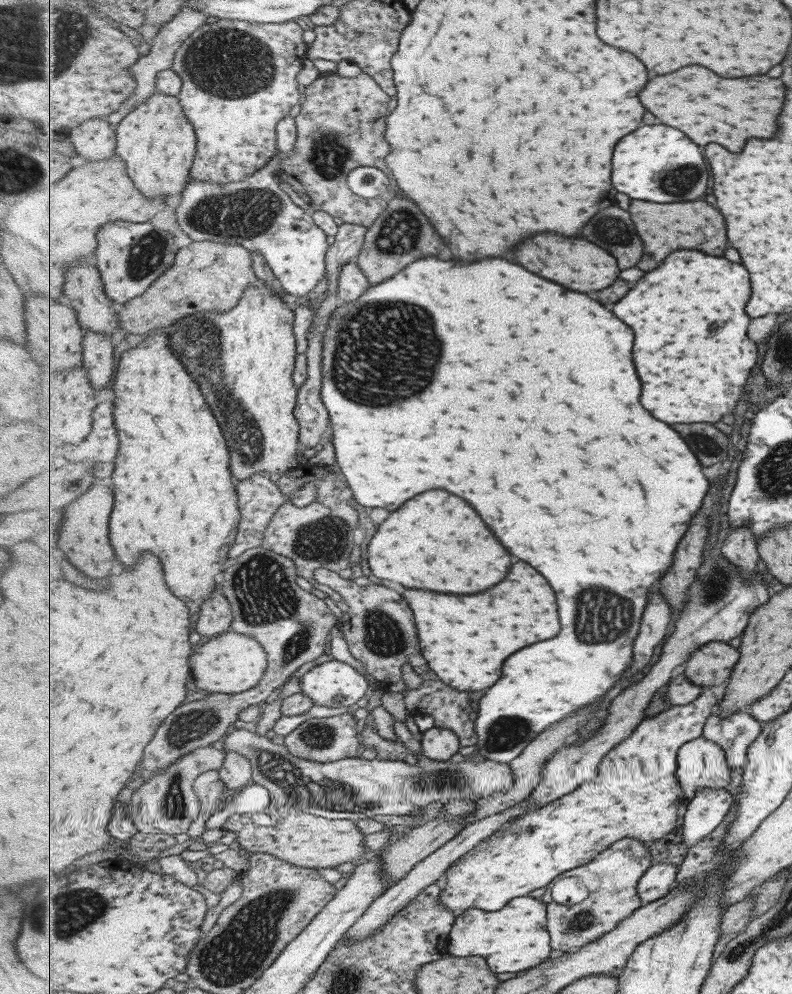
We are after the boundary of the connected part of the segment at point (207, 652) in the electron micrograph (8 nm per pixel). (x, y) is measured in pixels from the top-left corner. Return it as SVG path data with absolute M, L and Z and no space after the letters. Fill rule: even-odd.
M227 632L219 638L213 638L195 652L195 658L191 658L191 668L197 678L197 686L209 694L239 694L249 691L261 682L267 672L267 666L269 659L263 645L255 638L239 632Z

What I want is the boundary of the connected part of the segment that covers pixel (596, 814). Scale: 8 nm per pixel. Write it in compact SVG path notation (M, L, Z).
M701 692L695 702L675 705L653 718L644 718L635 732L621 741L599 765L599 775L584 782L572 793L557 798L551 805L519 816L481 845L456 861L446 873L439 894L441 906L446 910L467 910L479 906L481 910L497 912L505 908L513 898L529 896L533 890L545 888L559 874L587 865L597 854L625 838L639 840L654 846L673 833L682 816L681 804L685 798L685 788L678 778L678 752L696 738L703 737L707 720L716 712L720 699L711 692Z

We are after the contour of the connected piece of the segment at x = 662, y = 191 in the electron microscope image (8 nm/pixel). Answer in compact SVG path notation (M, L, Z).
M665 124L643 126L635 134L629 134L627 138L623 138L623 142L619 142L619 150L615 150L613 182L619 192L623 192L635 200L649 200L649 202L659 202L659 204L691 202L691 200L701 198L709 190L709 164L705 162L705 156L703 156L703 150L699 148L699 144L691 142L691 138L685 132L681 132L673 126L665 126Z

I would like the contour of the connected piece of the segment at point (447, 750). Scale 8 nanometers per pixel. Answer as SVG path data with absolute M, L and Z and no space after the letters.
M437 724L421 733L420 740L423 754L434 761L453 758L462 746L460 738L452 729L439 727Z

